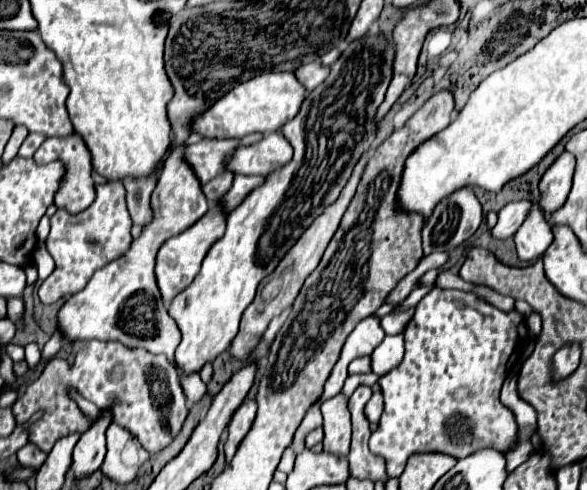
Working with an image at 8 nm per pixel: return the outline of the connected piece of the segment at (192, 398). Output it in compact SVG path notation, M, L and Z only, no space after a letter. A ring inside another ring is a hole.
M180 373L180 383L184 385L184 393L188 397L188 405L196 405L206 395L206 383L200 379L200 375L184 377Z

